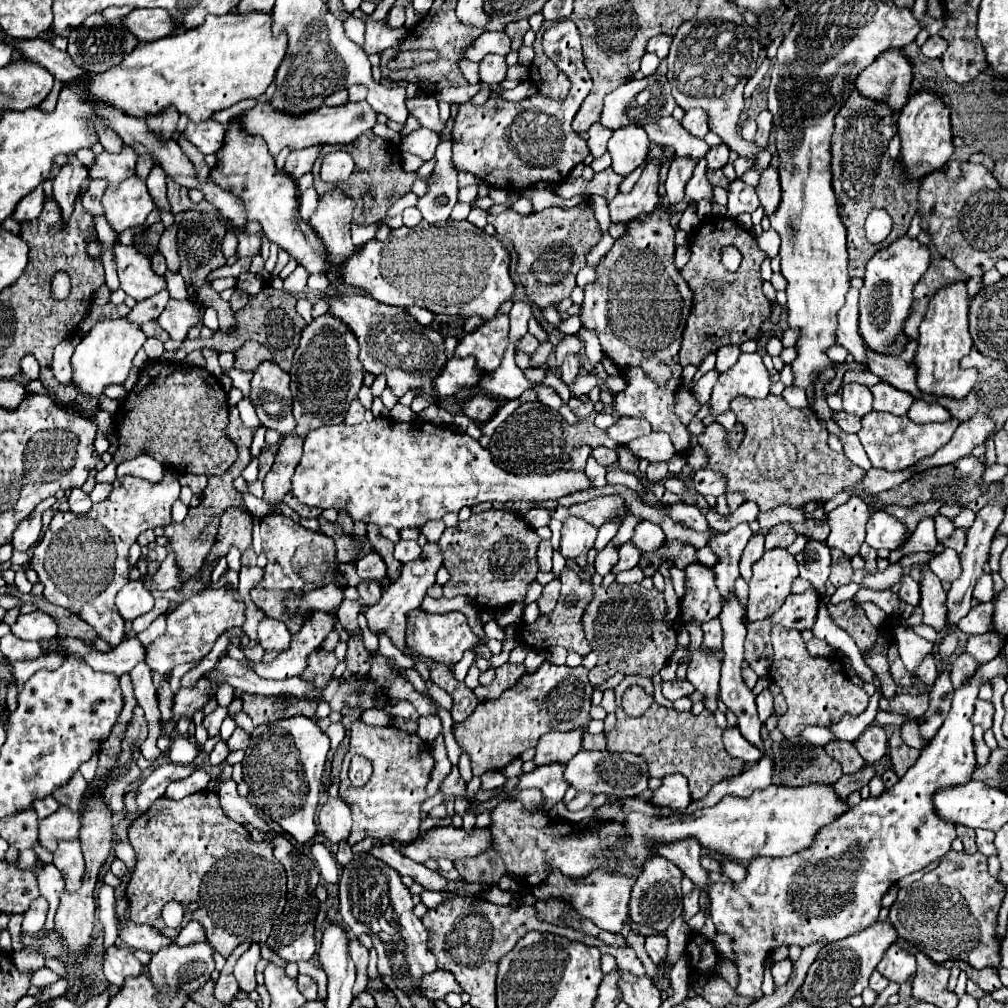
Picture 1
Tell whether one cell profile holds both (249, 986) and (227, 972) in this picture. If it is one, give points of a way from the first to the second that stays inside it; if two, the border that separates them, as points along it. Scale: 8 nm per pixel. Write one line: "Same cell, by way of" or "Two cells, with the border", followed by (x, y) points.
Two cells, with the border (240, 989), (234, 975), (234, 967), (237, 963), (237, 960), (239, 960), (239, 958), (249, 949), (250, 945)

